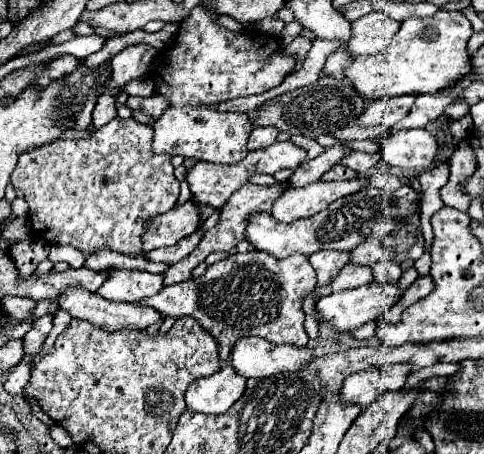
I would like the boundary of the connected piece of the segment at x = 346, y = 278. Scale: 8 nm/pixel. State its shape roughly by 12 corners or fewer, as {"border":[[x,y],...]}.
{"border":[[346,264],[338,276],[316,286],[314,302],[334,290],[358,288],[374,280],[368,266]]}

